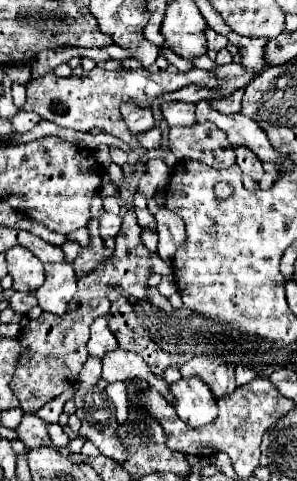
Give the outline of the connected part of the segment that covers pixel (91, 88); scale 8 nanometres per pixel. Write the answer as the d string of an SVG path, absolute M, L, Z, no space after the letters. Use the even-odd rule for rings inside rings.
M98 66L92 72L86 72L82 76L70 76L70 78L60 78L56 74L46 74L40 78L32 78L26 84L26 104L24 110L36 112L46 120L56 122L62 128L72 128L72 130L82 130L88 132L90 128L100 128L102 132L116 136L122 142L130 142L132 136L126 130L122 116L118 112L122 102L132 102L142 108L150 108L152 102L172 90L180 90L184 86L198 84L206 86L210 90L218 88L218 80L214 74L208 70L192 68L188 72L162 72L162 74L152 74L148 70L100 70Z

